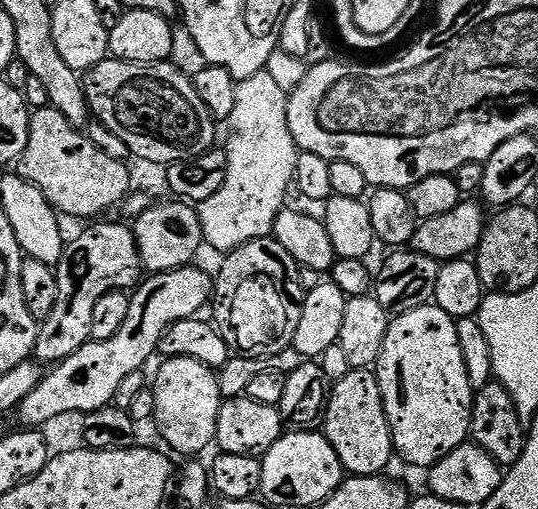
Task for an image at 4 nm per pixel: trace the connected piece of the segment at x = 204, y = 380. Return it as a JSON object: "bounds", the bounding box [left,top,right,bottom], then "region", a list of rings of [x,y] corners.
{"bounds":[152,359,224,457],"region":[[[166,359],[163,364],[158,376],[152,379],[156,393],[153,422],[158,423],[158,431],[167,443],[165,446],[175,456],[198,457],[201,451],[212,447],[216,440],[216,421],[224,402],[218,388],[218,376],[200,361],[191,359]]]}

